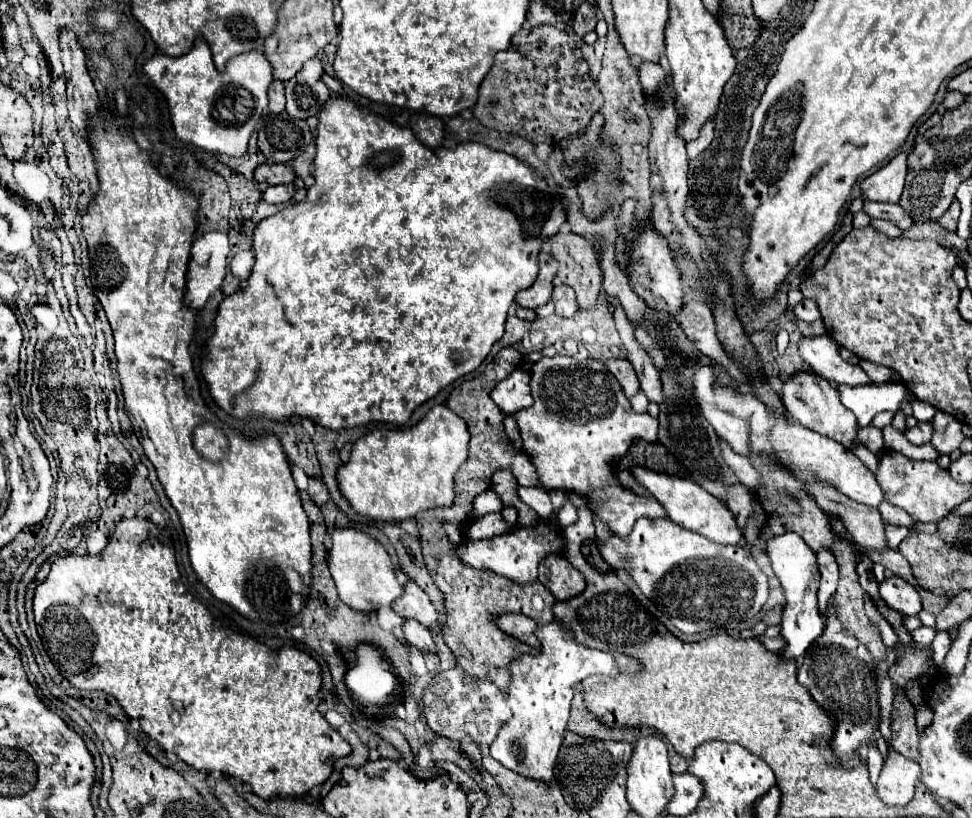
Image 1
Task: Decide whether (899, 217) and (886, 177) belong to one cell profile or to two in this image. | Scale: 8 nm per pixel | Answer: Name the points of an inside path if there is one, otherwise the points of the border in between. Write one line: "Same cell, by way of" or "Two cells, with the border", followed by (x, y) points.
Two cells, with the border (865, 198), (880, 203), (899, 204)

